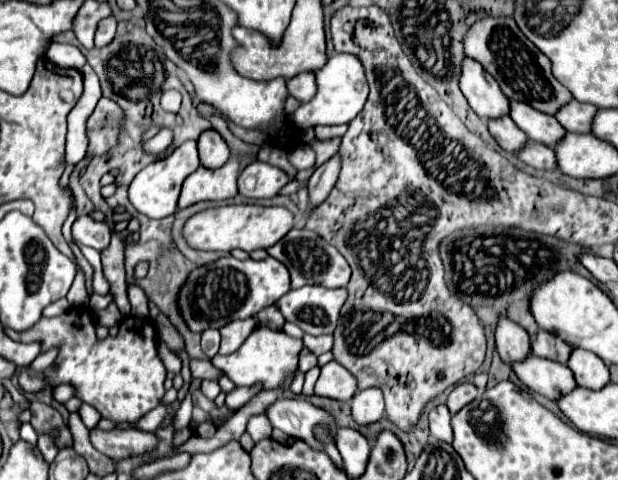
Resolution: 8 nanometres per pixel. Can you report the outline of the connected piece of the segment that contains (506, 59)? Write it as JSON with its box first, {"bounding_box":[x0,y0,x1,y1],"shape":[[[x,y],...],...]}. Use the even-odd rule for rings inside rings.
{"bounding_box":[464,18,574,114],"shape":[[[488,18],[480,20],[480,24],[474,24],[468,30],[468,36],[464,40],[466,56],[480,62],[500,84],[504,94],[510,100],[526,102],[532,108],[544,112],[544,114],[556,114],[562,106],[566,106],[574,96],[568,92],[566,86],[562,86],[554,74],[552,74],[552,62],[548,56],[544,56],[518,28],[514,18]]]}

